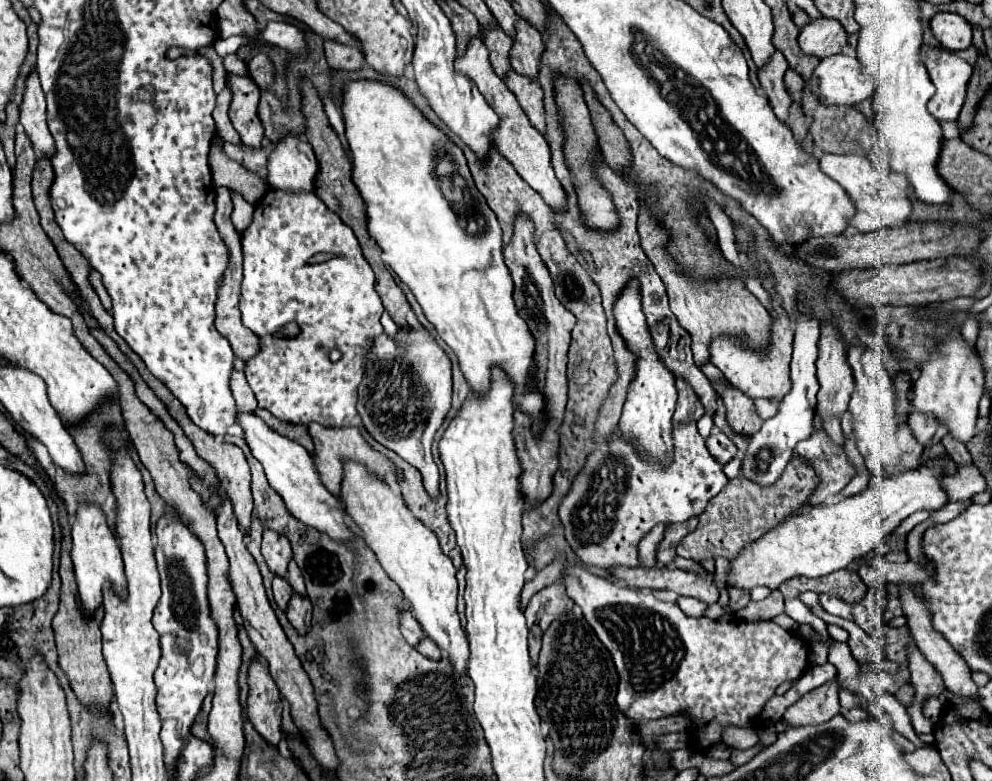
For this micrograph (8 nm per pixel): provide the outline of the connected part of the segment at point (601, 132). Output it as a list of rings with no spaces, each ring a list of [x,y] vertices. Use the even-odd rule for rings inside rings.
[[[588,82],[582,84],[582,90],[584,90],[584,100],[586,100],[588,108],[590,108],[592,126],[596,130],[596,136],[598,136],[598,142],[600,142],[600,150],[604,150],[606,162],[614,170],[626,166],[628,160],[630,160],[630,152],[628,152],[628,144],[626,144],[622,132],[612,122],[608,110],[596,100],[596,96],[594,96],[592,88],[588,86]]]

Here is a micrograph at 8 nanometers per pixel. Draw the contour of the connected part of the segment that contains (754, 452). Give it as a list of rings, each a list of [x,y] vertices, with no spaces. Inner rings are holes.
[[[806,314],[796,322],[794,332],[794,352],[790,362],[790,380],[792,388],[790,392],[778,402],[776,416],[764,420],[762,428],[750,438],[746,458],[742,460],[742,470],[746,478],[770,486],[786,464],[792,458],[792,450],[800,440],[806,440],[814,432],[814,412],[816,412],[816,394],[818,394],[818,378],[816,378],[816,358],[818,358],[818,340],[820,340],[820,324],[814,318],[808,318]]]

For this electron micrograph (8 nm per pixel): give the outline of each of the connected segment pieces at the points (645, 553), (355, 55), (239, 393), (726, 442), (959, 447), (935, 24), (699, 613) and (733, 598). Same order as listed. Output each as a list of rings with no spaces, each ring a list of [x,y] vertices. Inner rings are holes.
[[[656,524],[638,544],[638,560],[640,560],[640,566],[644,568],[654,568],[658,562],[656,562],[656,548],[658,544],[664,540],[664,534],[666,534],[666,528],[670,524]]]
[[[326,40],[326,60],[330,68],[346,70],[346,72],[356,72],[356,70],[362,70],[364,66],[364,56],[360,48],[344,46],[332,40]]]
[[[234,370],[232,378],[230,378],[230,388],[234,392],[234,398],[236,398],[236,404],[238,404],[238,412],[242,414],[252,414],[258,404],[256,404],[256,398],[254,398],[254,392],[250,390],[248,382],[246,382],[246,376],[244,372],[240,370]]]
[[[720,430],[710,434],[710,438],[706,440],[706,446],[710,446],[710,454],[714,454],[714,458],[718,458],[718,462],[722,464],[730,462],[738,454],[738,448],[734,446],[734,442]]]
[[[944,438],[942,444],[944,444],[944,448],[948,450],[948,454],[952,456],[952,460],[954,460],[958,466],[968,466],[968,464],[974,462],[972,456],[970,456],[970,452],[968,452],[968,448],[966,448],[962,442],[954,442],[952,438]]]
[[[940,12],[932,18],[930,28],[942,48],[958,52],[972,46],[972,26],[966,18],[954,12]]]
[[[678,596],[678,606],[686,616],[692,616],[692,618],[702,618],[704,610],[706,610],[704,602],[690,598],[690,596]]]
[[[728,586],[728,594],[730,594],[730,608],[732,608],[732,612],[742,610],[750,602],[750,590]]]

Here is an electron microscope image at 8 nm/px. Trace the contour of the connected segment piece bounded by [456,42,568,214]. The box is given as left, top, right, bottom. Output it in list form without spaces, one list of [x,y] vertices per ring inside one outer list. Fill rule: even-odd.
[[[472,42],[470,44],[470,50],[466,50],[466,54],[462,58],[456,58],[456,70],[464,72],[466,76],[470,76],[474,80],[474,84],[478,86],[478,90],[482,92],[482,96],[486,98],[486,102],[500,116],[500,126],[494,132],[494,146],[496,146],[496,150],[506,160],[510,160],[514,164],[514,168],[518,168],[518,174],[546,200],[546,204],[554,212],[564,214],[568,210],[568,204],[566,204],[568,196],[566,196],[560,180],[556,178],[556,172],[554,172],[554,166],[552,166],[552,156],[550,156],[550,146],[548,146],[546,138],[530,124],[528,116],[520,108],[516,96],[504,84],[504,80],[494,74],[494,68],[490,64],[486,46],[482,42]]]

